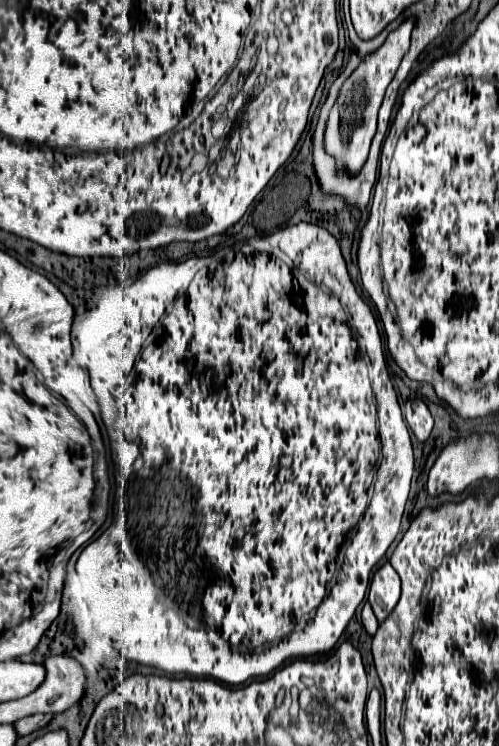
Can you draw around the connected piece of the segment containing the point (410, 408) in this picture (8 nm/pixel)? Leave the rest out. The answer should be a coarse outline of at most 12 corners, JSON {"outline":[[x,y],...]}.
{"outline":[[424,399],[407,400],[406,423],[426,441],[434,425]]}

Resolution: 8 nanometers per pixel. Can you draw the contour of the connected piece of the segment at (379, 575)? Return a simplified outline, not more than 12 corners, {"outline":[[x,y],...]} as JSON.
{"outline":[[390,563],[372,577],[368,601],[382,623],[400,599]]}

